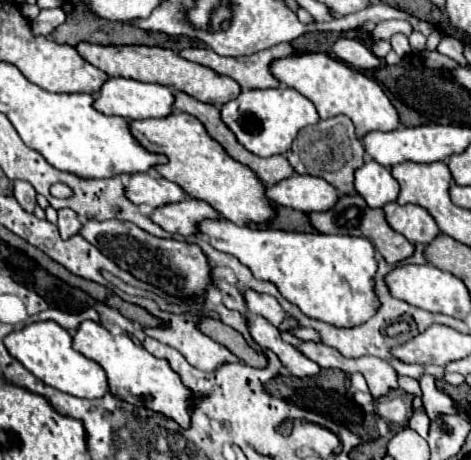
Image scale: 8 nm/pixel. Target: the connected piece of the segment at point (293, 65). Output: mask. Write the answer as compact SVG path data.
M294 51L292 55L278 57L270 63L270 73L286 87L300 91L308 97L320 119L330 119L336 115L348 115L356 127L356 135L364 137L368 131L392 131L400 125L398 113L382 87L362 75L360 71L348 67L346 63L330 57L328 53L310 53L310 51Z

